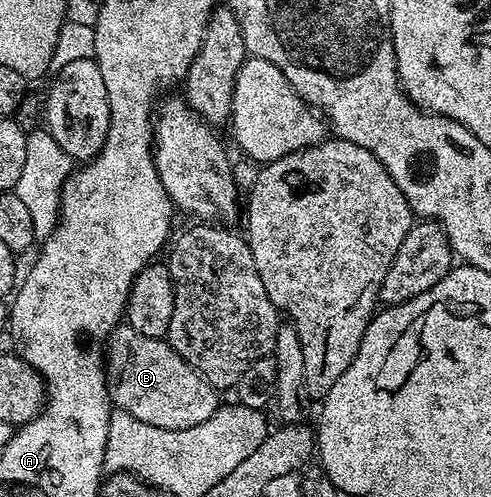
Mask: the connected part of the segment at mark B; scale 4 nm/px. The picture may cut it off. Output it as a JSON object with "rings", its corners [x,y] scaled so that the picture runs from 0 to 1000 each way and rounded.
{"rings":[[[246,650],[220,672],[216,692],[220,797],[236,823],[273,835],[289,851],[305,851],[305,859],[379,867],[403,859],[403,851],[420,851],[448,821],[444,785],[387,730],[375,728],[340,684],[299,678]]]}

